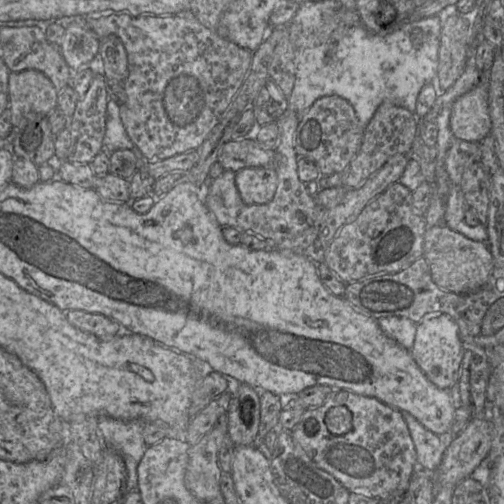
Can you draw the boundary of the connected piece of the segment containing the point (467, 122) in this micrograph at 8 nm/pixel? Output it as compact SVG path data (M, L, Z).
M480 82L453 102L450 128L457 139L473 142L480 142L491 133L486 82Z

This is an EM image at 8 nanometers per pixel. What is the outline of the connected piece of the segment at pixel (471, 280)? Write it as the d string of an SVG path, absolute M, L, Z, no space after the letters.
M447 225L427 228L424 234L423 254L433 282L444 291L470 294L482 288L496 265L487 243L470 240Z

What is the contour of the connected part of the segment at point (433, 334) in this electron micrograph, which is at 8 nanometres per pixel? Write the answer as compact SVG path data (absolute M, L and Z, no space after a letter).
M431 313L417 324L416 336L411 349L412 357L430 382L440 389L450 390L459 380L463 359L463 343L459 327L444 313Z

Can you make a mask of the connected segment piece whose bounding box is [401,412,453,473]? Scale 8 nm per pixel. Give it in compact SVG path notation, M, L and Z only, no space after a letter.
M401 413L416 450L417 467L426 472L433 473L441 464L443 454L449 445L449 440L453 436L451 436L450 432L444 436L438 436L425 428L410 413Z

